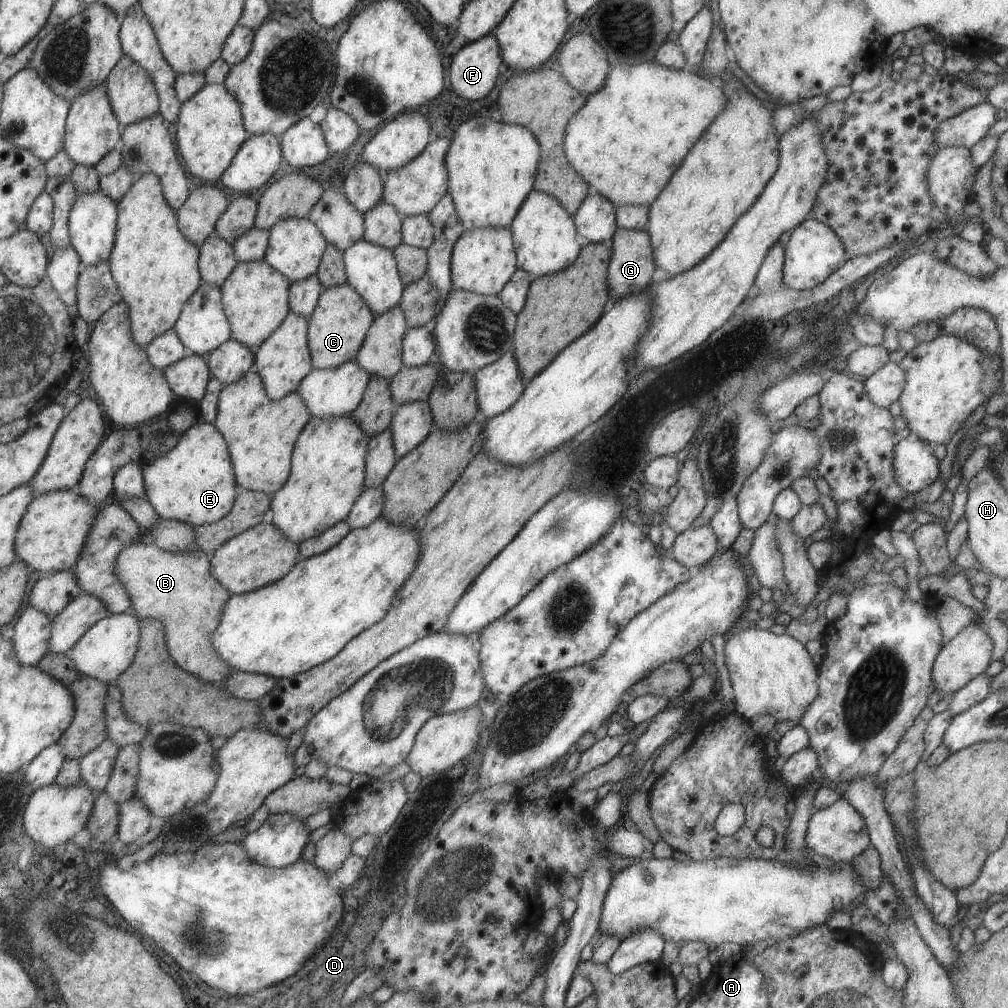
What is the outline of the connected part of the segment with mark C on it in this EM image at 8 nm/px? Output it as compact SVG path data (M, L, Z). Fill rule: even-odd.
M347 282L335 287L323 289L319 296L316 308L308 318L308 344L314 369L331 369L356 358L368 329L374 322L375 314L368 303Z

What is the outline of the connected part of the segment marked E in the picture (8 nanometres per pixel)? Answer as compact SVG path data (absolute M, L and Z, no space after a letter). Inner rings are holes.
M204 420L180 435L178 444L164 456L141 466L147 499L162 519L197 527L224 518L234 506L237 480L224 435Z

